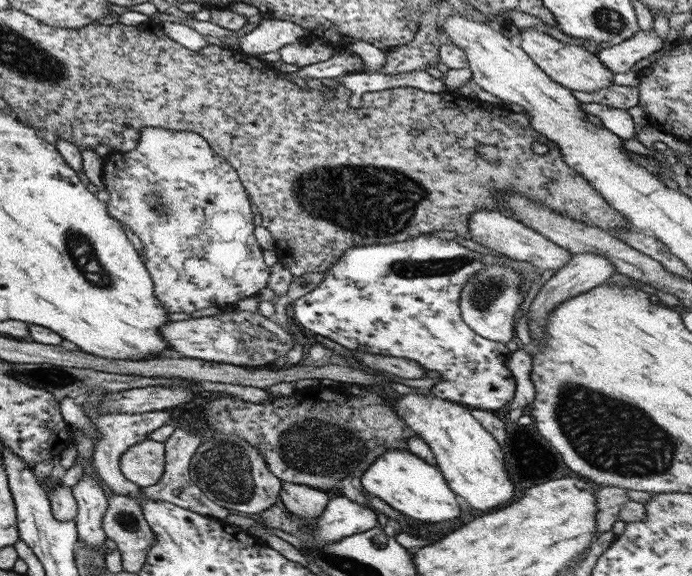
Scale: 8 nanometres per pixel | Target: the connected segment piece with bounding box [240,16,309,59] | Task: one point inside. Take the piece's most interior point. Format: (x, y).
(270, 35)

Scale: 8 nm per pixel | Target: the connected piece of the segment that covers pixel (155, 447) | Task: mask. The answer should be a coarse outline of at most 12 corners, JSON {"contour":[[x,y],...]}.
{"contour":[[144,440],[119,467],[144,488],[162,479],[165,445]]}

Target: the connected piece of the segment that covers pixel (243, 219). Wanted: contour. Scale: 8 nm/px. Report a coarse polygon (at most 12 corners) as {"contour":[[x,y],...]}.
{"contour":[[202,135],[103,157],[170,313],[268,287],[251,199]]}

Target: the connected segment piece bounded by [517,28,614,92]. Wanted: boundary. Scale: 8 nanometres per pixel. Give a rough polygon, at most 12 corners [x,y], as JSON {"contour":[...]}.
{"contour":[[520,29],[520,48],[554,82],[594,92],[614,84],[596,54]]}

